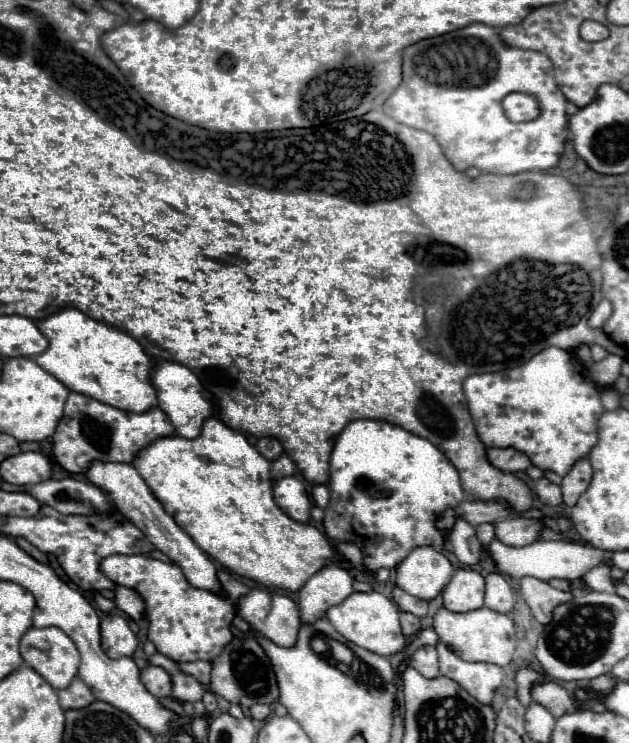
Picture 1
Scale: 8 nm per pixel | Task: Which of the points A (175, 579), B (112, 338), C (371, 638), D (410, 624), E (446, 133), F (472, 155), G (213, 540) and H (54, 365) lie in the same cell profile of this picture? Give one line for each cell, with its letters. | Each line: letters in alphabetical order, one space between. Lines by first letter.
A
B H
C
D
E F
G

